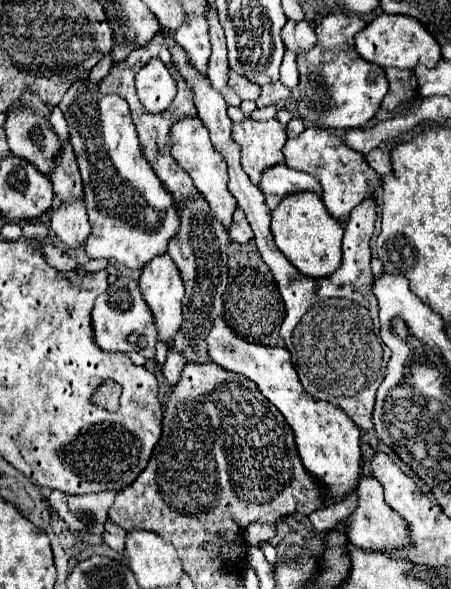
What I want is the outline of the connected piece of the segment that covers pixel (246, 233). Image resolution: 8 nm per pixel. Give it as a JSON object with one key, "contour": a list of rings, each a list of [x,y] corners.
{"contour":[[[236,209],[236,213],[234,213],[234,223],[230,227],[230,239],[236,241],[236,243],[252,241],[252,229],[248,225],[246,215],[240,209]]]}

